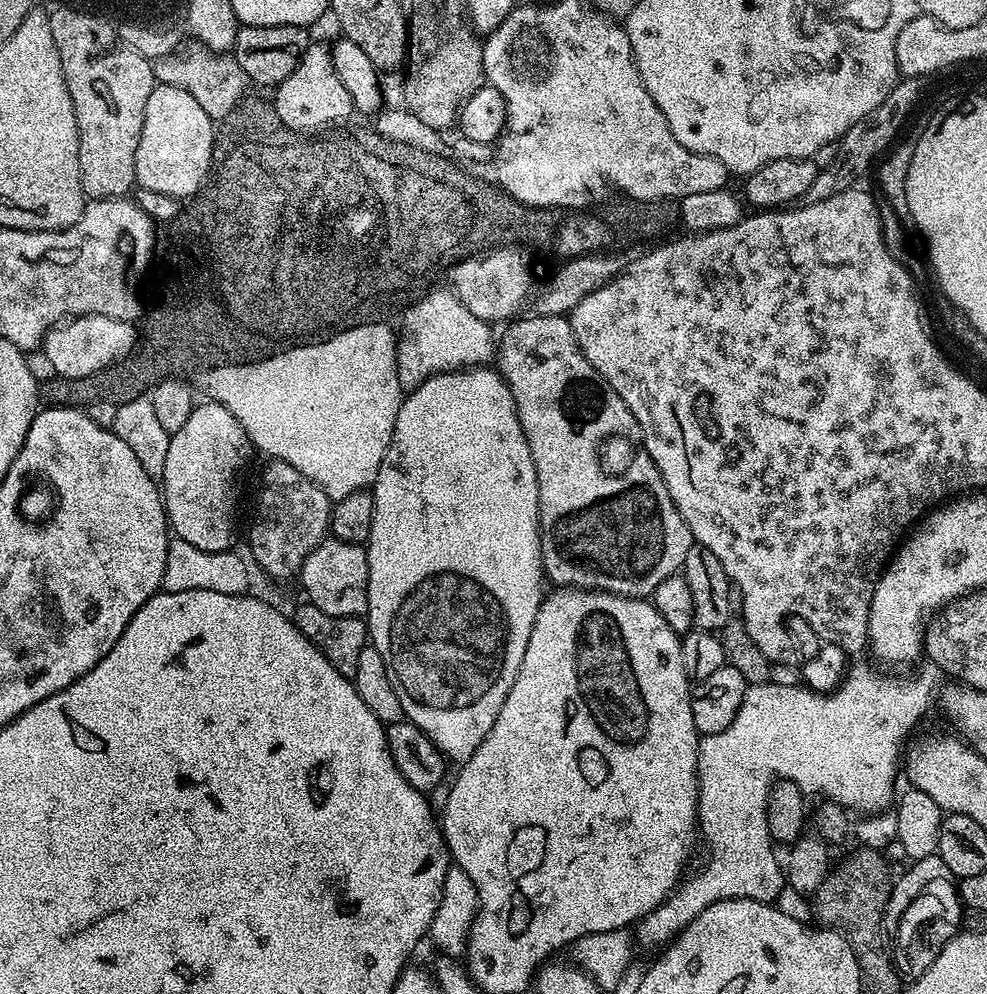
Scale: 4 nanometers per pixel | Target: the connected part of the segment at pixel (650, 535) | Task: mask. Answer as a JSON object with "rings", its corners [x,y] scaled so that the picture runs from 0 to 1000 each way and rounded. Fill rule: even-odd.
{"rings":[[[535,316],[530,320],[524,320],[510,331],[511,339],[505,342],[505,362],[507,358],[507,366],[505,365],[505,373],[510,378],[511,383],[517,388],[517,396],[523,405],[523,415],[525,416],[525,425],[529,429],[529,433],[533,437],[533,445],[537,449],[537,457],[541,461],[541,473],[545,481],[545,509],[547,510],[547,561],[551,565],[551,577],[556,585],[560,584],[560,589],[569,592],[591,592],[593,594],[607,594],[610,596],[621,596],[624,600],[643,600],[645,602],[657,602],[671,585],[680,579],[686,578],[692,572],[695,565],[695,557],[699,557],[701,548],[701,534],[699,529],[695,529],[695,525],[691,521],[691,517],[687,517],[687,513],[683,509],[683,505],[679,501],[679,497],[675,493],[675,485],[671,485],[671,477],[667,473],[667,469],[663,469],[663,465],[659,461],[659,457],[650,450],[652,446],[652,438],[648,435],[646,425],[642,421],[642,416],[638,416],[638,412],[634,408],[634,404],[630,404],[630,400],[626,400],[626,396],[622,392],[622,388],[618,388],[618,384],[614,380],[610,380],[610,376],[606,376],[606,372],[602,372],[602,368],[598,368],[598,364],[594,360],[594,356],[590,356],[590,352],[586,348],[586,340],[580,331],[580,323],[575,318],[544,318]]]}

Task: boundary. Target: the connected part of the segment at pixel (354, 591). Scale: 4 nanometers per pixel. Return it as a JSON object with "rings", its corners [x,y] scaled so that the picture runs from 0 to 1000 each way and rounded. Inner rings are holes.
{"rings":[[[329,541],[306,565],[302,585],[308,591],[311,607],[335,620],[368,621],[373,614],[373,553],[368,547],[356,547]]]}

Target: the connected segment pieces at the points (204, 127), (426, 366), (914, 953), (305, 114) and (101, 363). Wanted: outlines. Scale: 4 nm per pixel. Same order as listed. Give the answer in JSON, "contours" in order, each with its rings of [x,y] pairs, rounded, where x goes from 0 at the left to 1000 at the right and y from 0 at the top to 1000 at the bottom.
{"contours":[[[[159,85],[148,103],[144,139],[140,139],[138,185],[148,191],[160,191],[160,195],[197,197],[214,172],[216,140],[217,122],[191,93],[180,91],[180,87]]],[[[453,289],[430,295],[419,306],[409,311],[407,344],[401,353],[403,380],[410,391],[422,390],[429,382],[445,374],[460,374],[464,370],[481,370],[495,365],[501,358],[499,331],[490,322],[480,320],[468,308],[461,294]]],[[[948,885],[919,912],[909,932],[906,945],[906,969],[908,977],[916,984],[934,981],[954,960],[956,953],[974,937],[973,925],[979,921],[973,907],[973,898],[968,888]]],[[[320,42],[313,43],[308,52],[308,59],[286,84],[279,86],[278,93],[280,93],[280,97],[278,96],[280,114],[282,117],[288,117],[288,121],[292,121],[292,125],[297,125],[299,129],[313,129],[315,125],[328,125],[328,121],[354,119],[359,113],[357,96],[351,91],[351,87],[347,87],[347,78],[342,78],[342,74],[339,73],[335,51],[329,45],[327,48]]],[[[74,318],[45,337],[43,353],[51,360],[58,379],[67,382],[87,380],[134,357],[140,346],[138,329],[137,325],[106,318]]]]}

